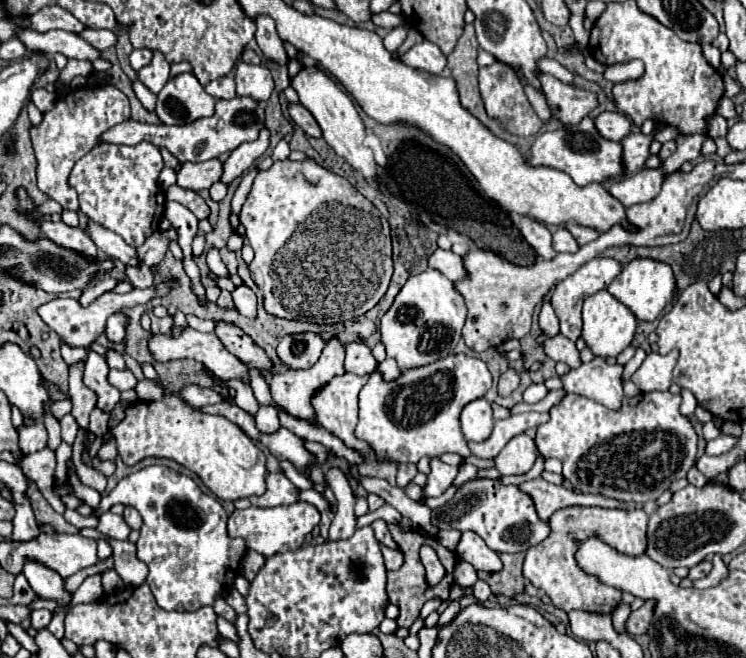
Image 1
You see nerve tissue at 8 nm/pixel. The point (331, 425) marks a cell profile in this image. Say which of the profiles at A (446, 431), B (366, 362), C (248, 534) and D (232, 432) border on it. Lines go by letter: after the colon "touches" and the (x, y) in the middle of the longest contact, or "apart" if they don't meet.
A: touches (357, 421)
B: touches (357, 374)
C: apart
D: apart

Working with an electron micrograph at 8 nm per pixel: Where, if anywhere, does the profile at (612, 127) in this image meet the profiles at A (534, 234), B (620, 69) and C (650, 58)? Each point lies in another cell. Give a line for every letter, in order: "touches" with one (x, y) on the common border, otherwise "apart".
A: apart
B: apart
C: touches (626, 115)

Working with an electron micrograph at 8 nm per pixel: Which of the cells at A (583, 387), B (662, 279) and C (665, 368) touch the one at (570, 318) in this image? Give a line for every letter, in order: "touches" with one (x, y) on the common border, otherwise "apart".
A: apart
B: touches (615, 278)
C: apart

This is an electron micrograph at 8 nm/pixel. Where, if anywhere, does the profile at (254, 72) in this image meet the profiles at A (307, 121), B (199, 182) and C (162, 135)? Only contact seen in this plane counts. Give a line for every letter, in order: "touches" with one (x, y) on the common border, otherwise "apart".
A: apart
B: apart
C: touches (249, 97)

